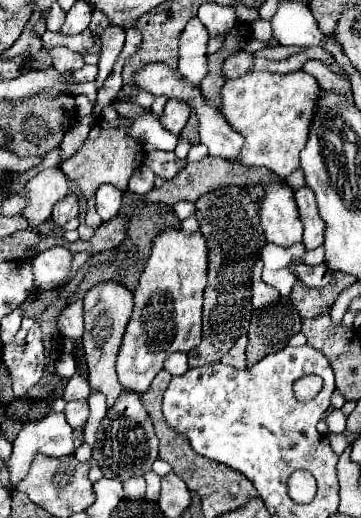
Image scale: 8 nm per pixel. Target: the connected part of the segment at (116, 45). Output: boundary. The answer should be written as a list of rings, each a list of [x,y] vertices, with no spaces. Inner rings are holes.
[[[110,25],[100,36],[102,50],[98,63],[97,89],[100,89],[104,81],[112,72],[113,66],[123,49],[125,43],[125,31],[119,26]]]

